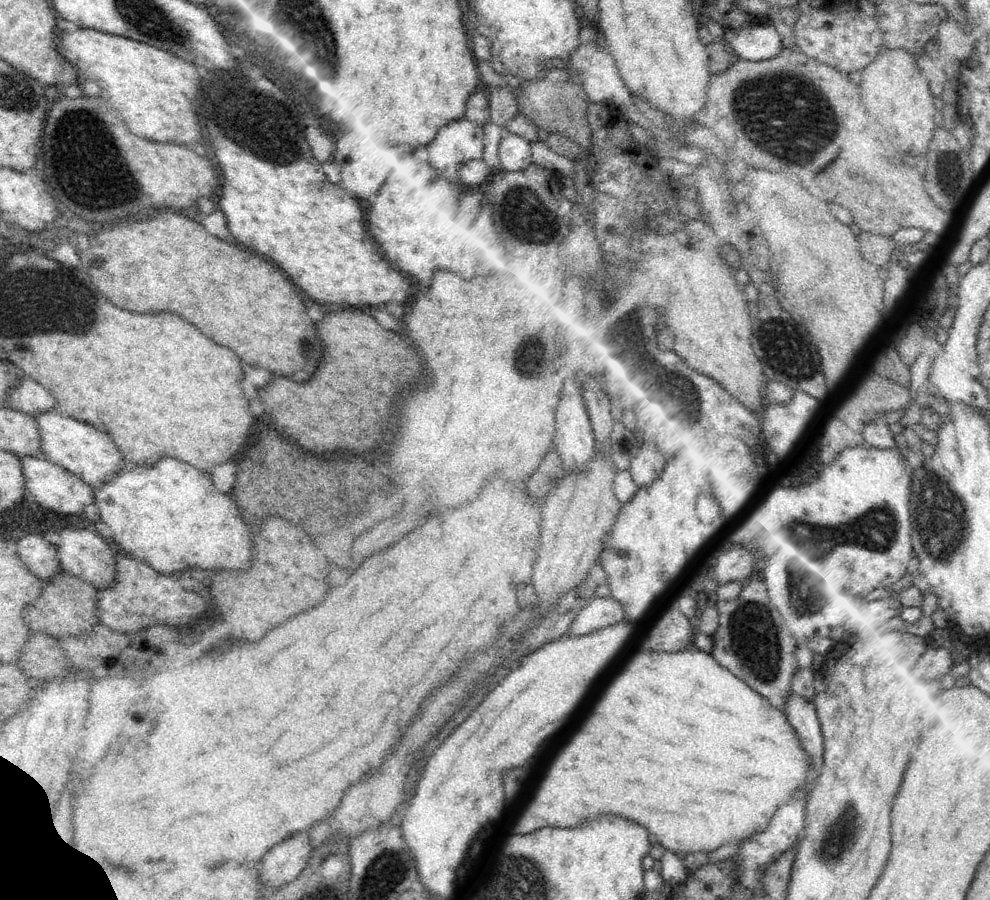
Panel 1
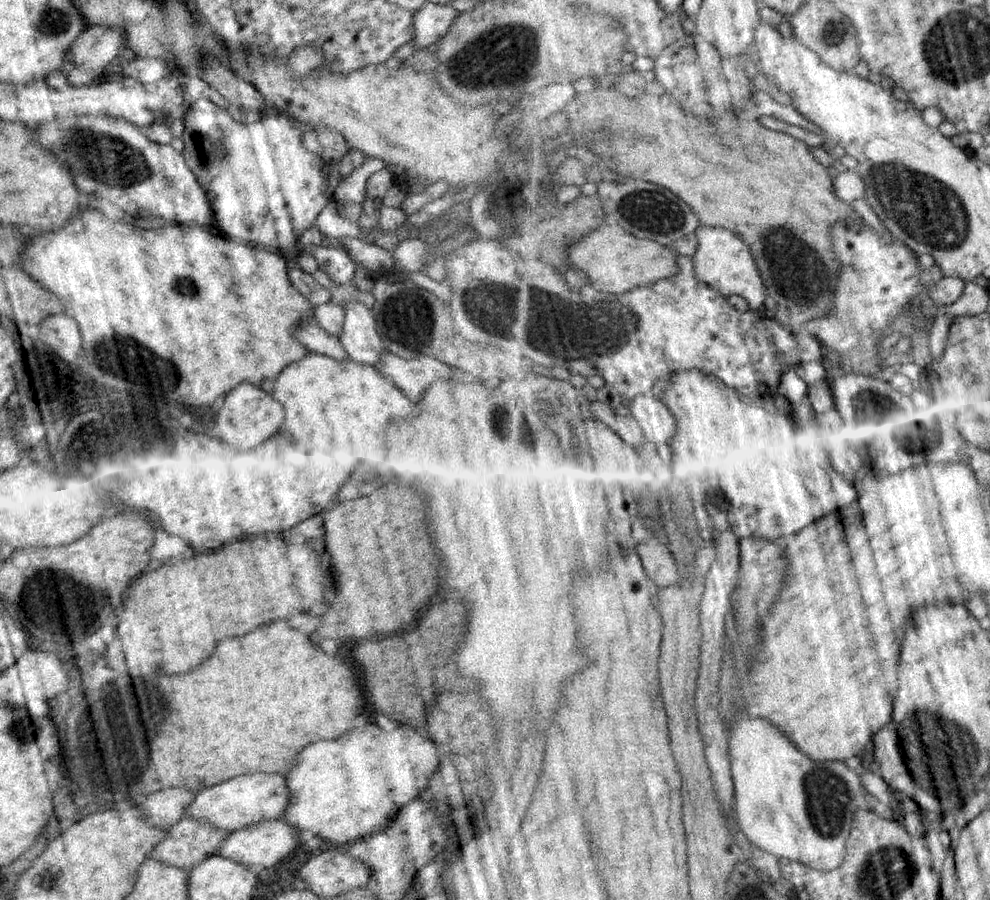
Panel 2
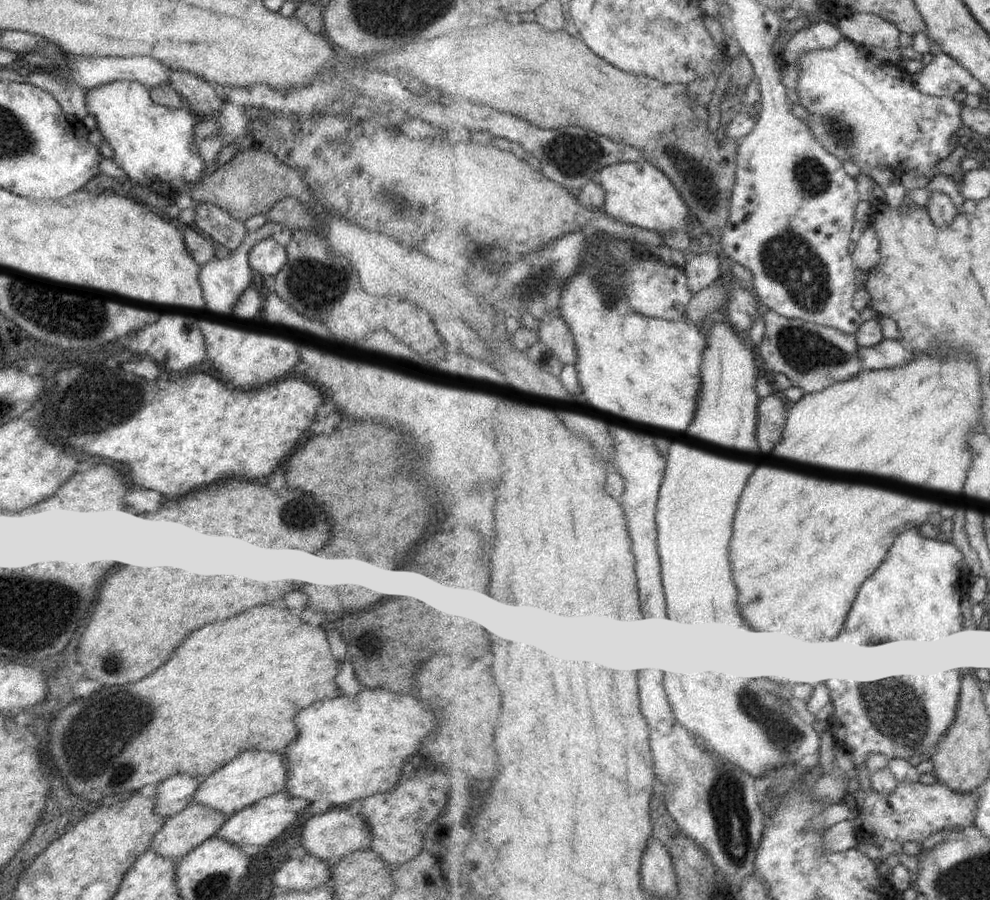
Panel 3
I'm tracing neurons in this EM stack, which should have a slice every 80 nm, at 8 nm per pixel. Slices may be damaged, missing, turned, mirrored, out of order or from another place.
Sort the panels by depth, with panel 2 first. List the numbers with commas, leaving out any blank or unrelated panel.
2, 1, 3

